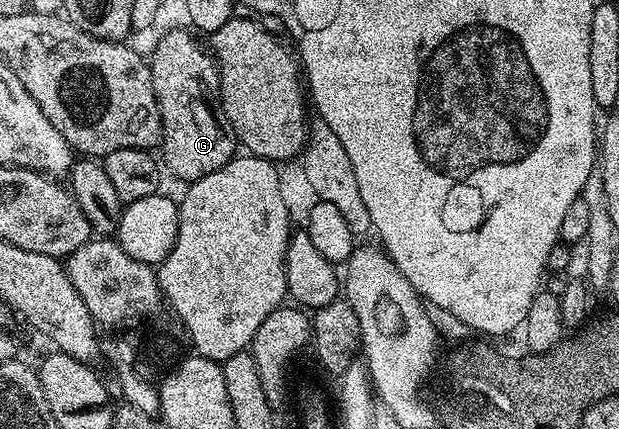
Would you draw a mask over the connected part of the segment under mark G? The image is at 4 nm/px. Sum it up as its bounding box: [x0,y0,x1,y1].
[149,29,237,183]

